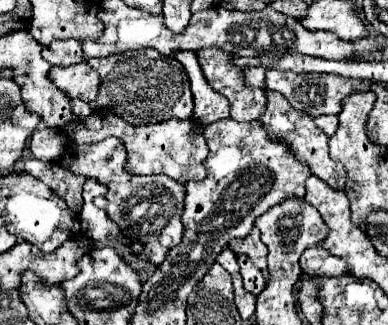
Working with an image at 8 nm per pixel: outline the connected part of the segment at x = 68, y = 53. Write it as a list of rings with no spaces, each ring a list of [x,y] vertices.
[[[55,40],[43,48],[43,58],[53,66],[71,66],[83,62],[81,44],[77,40]]]

